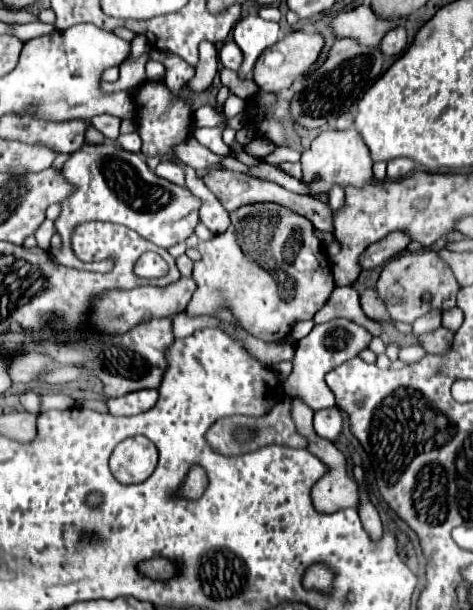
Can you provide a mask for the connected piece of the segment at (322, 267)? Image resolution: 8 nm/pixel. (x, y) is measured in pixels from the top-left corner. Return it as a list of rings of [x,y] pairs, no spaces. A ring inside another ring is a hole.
[[[261,202],[261,204],[247,204],[239,210],[229,214],[231,226],[215,234],[207,242],[199,242],[197,250],[201,252],[201,260],[195,262],[193,278],[197,282],[197,290],[187,306],[189,316],[203,316],[213,314],[219,304],[229,304],[233,314],[239,318],[241,326],[255,338],[265,342],[283,340],[297,322],[313,320],[315,312],[323,308],[329,294],[333,292],[333,274],[327,252],[323,242],[315,234],[315,226],[305,216],[293,212],[275,202]]]

